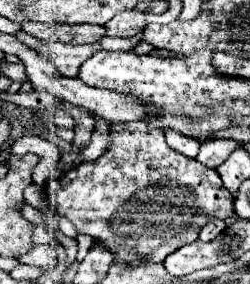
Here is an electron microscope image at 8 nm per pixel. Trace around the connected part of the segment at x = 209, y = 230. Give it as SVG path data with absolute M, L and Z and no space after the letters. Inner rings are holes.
M211 219L199 233L201 241L213 241L217 235L221 235L227 229L227 223L221 219Z

